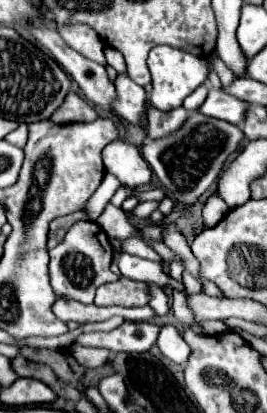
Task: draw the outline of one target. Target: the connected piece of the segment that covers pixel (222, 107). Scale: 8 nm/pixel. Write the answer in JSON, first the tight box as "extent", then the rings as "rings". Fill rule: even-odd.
{"extent":[198,57,248,125],"rings":[[[212,57],[208,59],[208,79],[212,79],[212,87],[208,91],[204,105],[198,111],[206,117],[214,117],[214,119],[222,119],[222,121],[238,125],[244,119],[248,103],[236,99],[234,95],[230,95],[222,89],[222,83],[214,71],[214,59]]]}

